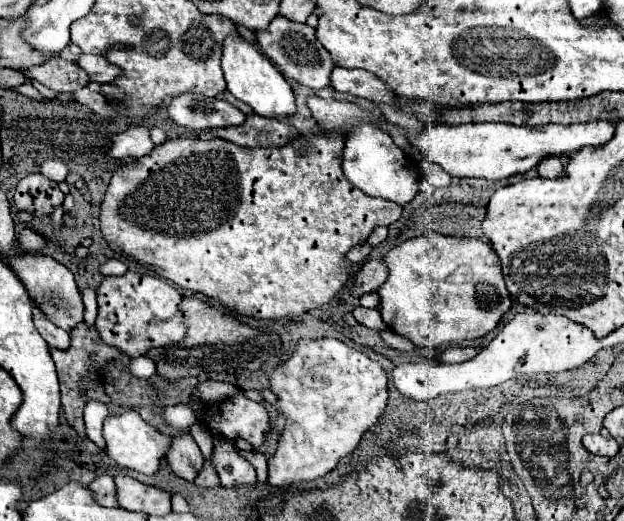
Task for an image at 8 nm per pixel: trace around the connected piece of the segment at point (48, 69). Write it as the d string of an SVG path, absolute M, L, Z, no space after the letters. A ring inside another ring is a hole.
M60 56L48 58L44 64L24 70L24 76L48 86L54 92L74 92L78 88L84 88L90 80L82 68L76 68L74 62L68 62Z

